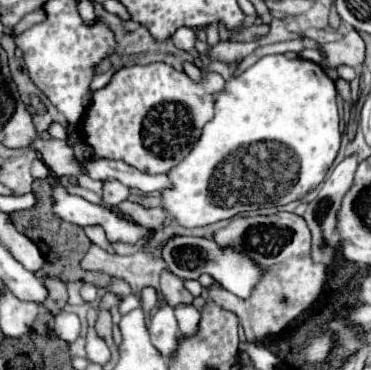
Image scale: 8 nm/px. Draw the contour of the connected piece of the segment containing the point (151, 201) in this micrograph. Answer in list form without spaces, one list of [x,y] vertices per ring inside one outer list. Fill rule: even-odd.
[[[151,194],[151,196],[131,196],[129,200],[145,206],[145,208],[157,208],[157,206],[161,206],[161,196],[159,194]]]

